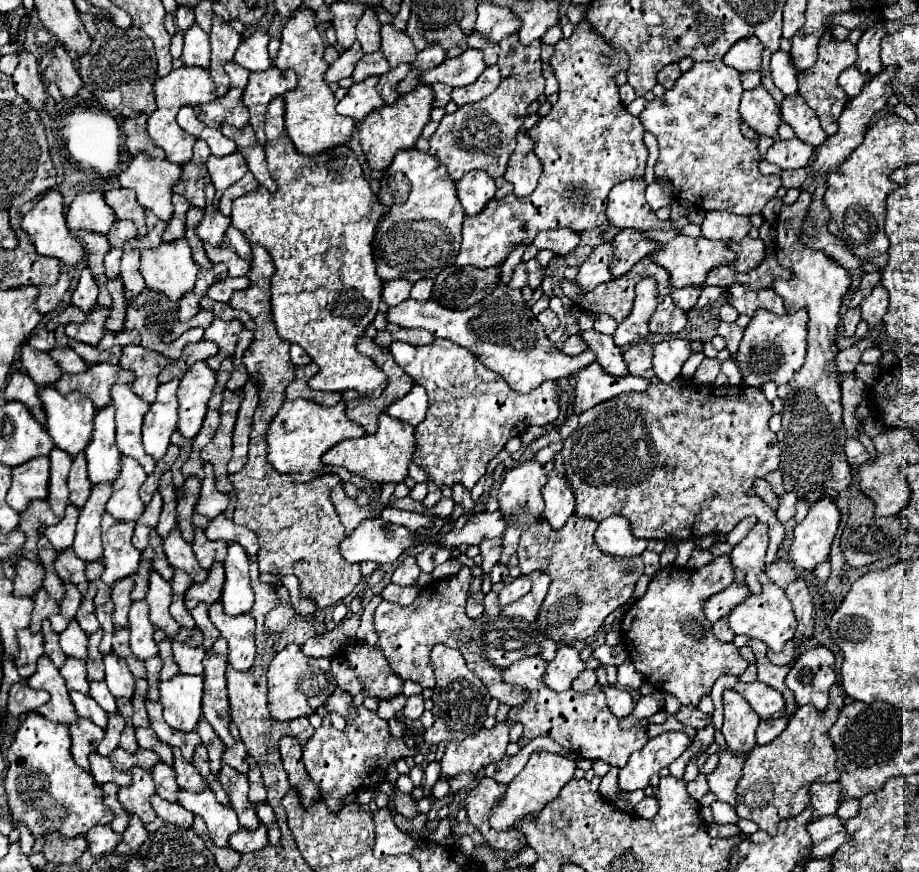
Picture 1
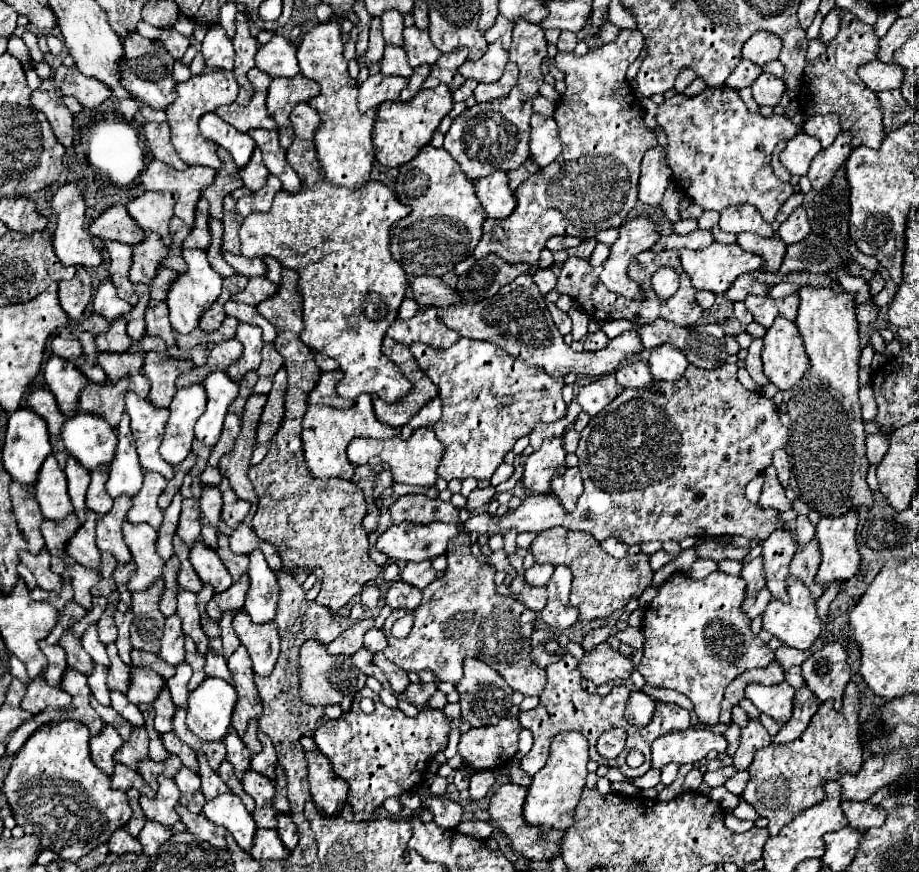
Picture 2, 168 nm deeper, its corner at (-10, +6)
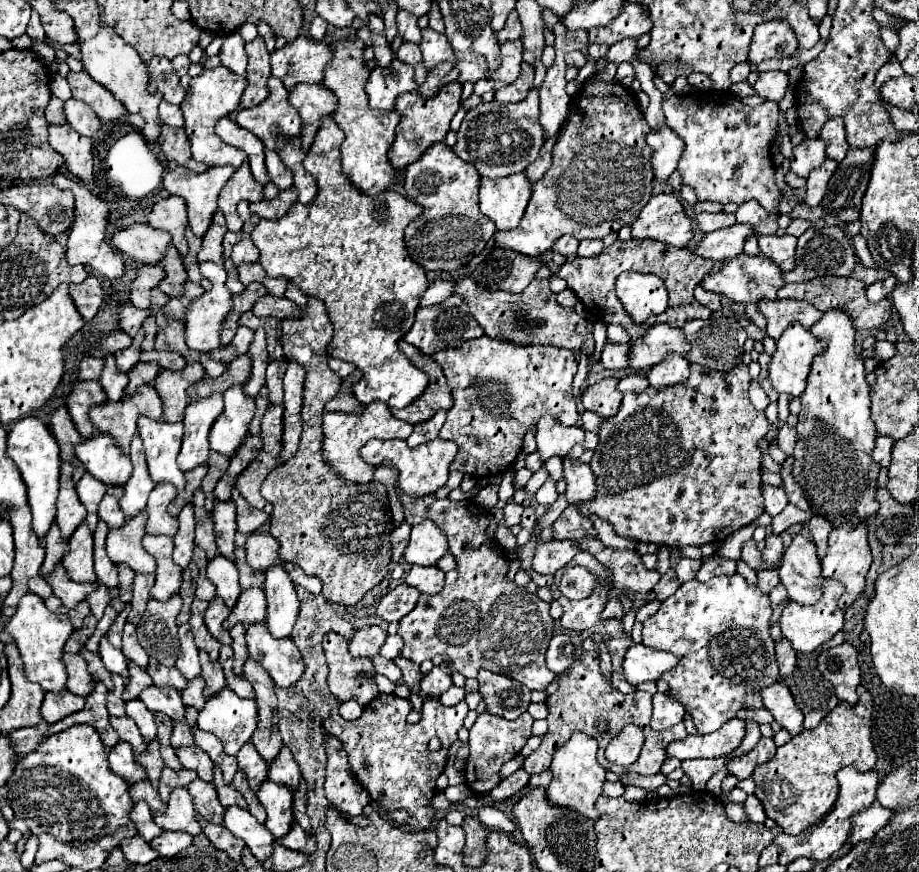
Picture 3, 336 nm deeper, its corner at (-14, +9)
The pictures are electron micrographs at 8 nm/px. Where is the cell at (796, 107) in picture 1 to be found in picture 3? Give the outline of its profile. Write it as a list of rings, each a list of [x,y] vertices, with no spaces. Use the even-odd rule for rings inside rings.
[[[842,118],[828,120],[820,132],[820,140],[826,144],[826,156],[830,160],[836,160],[836,162],[844,160],[848,152],[848,142],[846,142],[846,130],[844,130]]]

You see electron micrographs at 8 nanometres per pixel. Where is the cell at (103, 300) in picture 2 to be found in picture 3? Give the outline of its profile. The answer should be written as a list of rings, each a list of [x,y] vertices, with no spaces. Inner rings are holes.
[[[130,302],[122,306],[120,310],[122,314],[122,330],[128,334],[128,336],[136,336],[138,330],[142,328],[142,322],[146,320],[146,316],[150,316],[152,312],[150,310],[140,310],[140,308],[134,308]]]

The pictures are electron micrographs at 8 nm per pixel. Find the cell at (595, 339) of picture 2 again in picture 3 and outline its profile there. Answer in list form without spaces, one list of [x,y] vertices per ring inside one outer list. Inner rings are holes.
[[[606,344],[602,350],[602,366],[610,370],[626,370],[630,356],[630,344]]]

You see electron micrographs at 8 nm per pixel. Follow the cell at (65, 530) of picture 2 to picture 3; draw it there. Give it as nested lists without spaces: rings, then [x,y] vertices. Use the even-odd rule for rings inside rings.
[[[80,524],[68,544],[70,544],[70,552],[62,560],[68,576],[74,582],[96,582],[96,574],[92,568],[94,544],[92,544],[92,532],[88,530],[88,526]]]

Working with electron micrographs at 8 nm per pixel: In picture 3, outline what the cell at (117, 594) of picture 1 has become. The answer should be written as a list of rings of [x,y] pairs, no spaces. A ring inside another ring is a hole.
[[[172,596],[168,602],[150,600],[142,622],[138,624],[138,642],[148,656],[156,658],[160,664],[172,668],[176,666],[180,644],[176,616],[182,610],[182,598]]]

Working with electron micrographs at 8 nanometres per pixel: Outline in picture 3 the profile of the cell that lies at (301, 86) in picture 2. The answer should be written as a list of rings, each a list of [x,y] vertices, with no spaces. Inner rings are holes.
[[[298,84],[290,92],[290,104],[300,112],[302,118],[302,148],[304,152],[310,150],[314,136],[320,128],[322,116],[332,116],[334,108],[338,106],[334,92],[326,90],[320,84]]]

